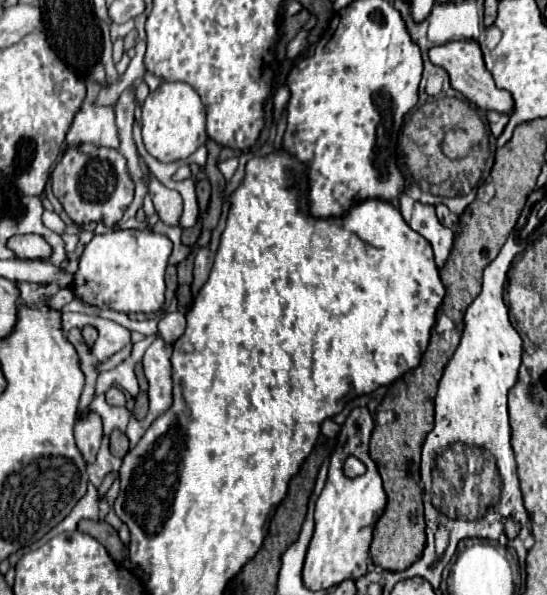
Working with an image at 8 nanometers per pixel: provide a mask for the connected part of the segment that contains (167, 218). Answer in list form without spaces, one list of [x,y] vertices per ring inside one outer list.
[[[155,178],[147,182],[147,188],[149,188],[149,196],[155,204],[159,220],[167,226],[179,226],[179,214],[183,212],[183,200],[179,198],[179,192],[165,188]]]

